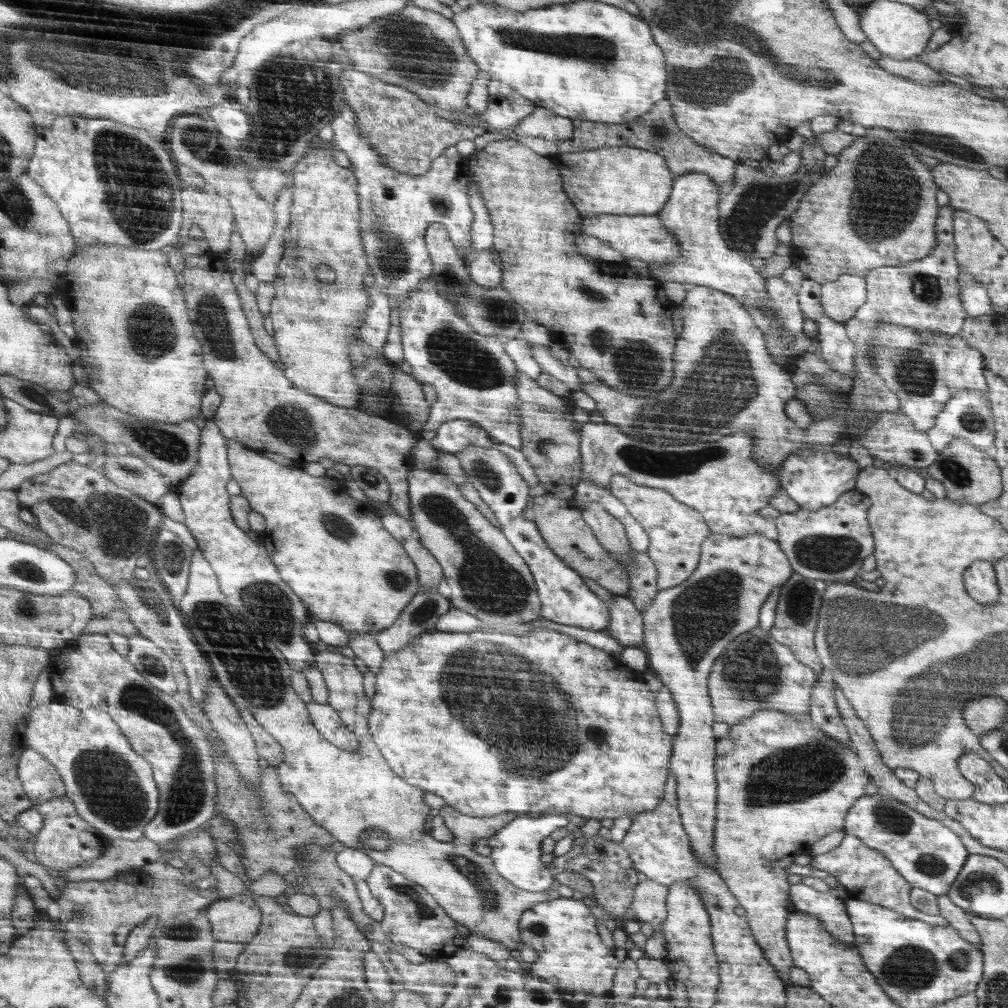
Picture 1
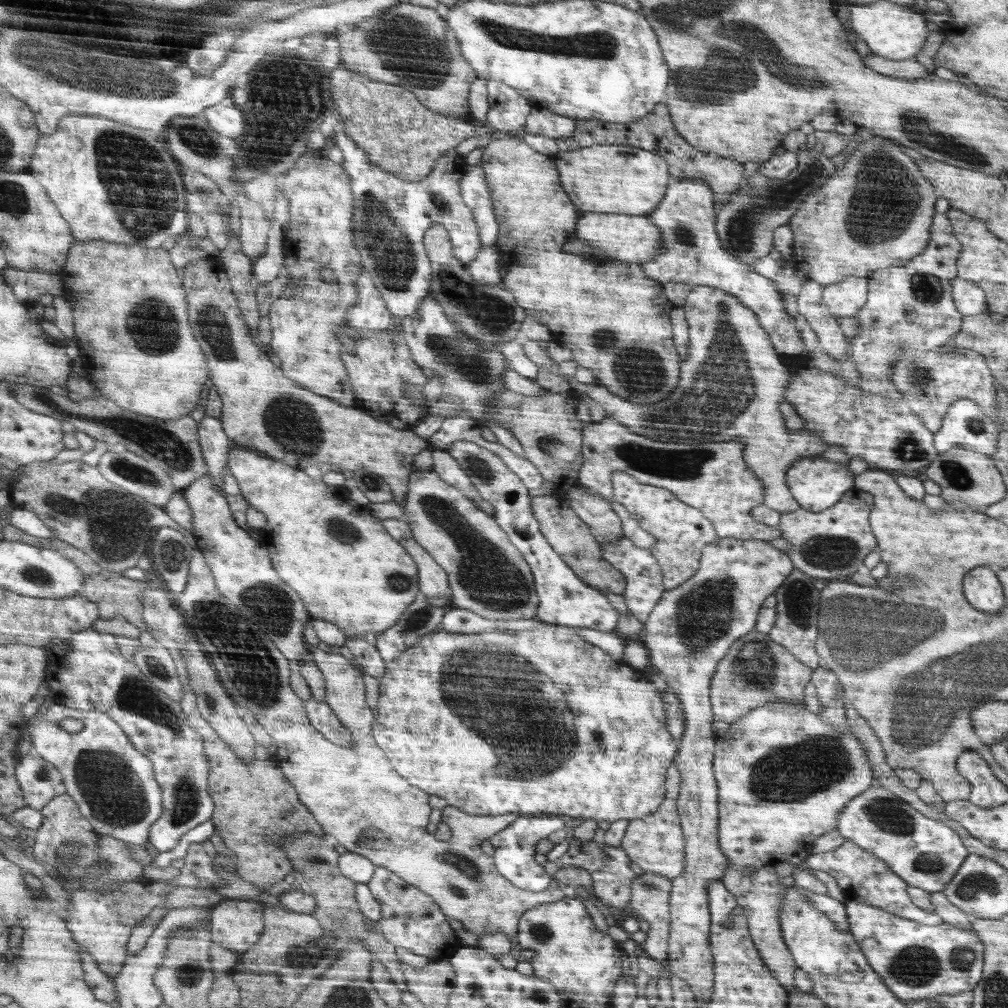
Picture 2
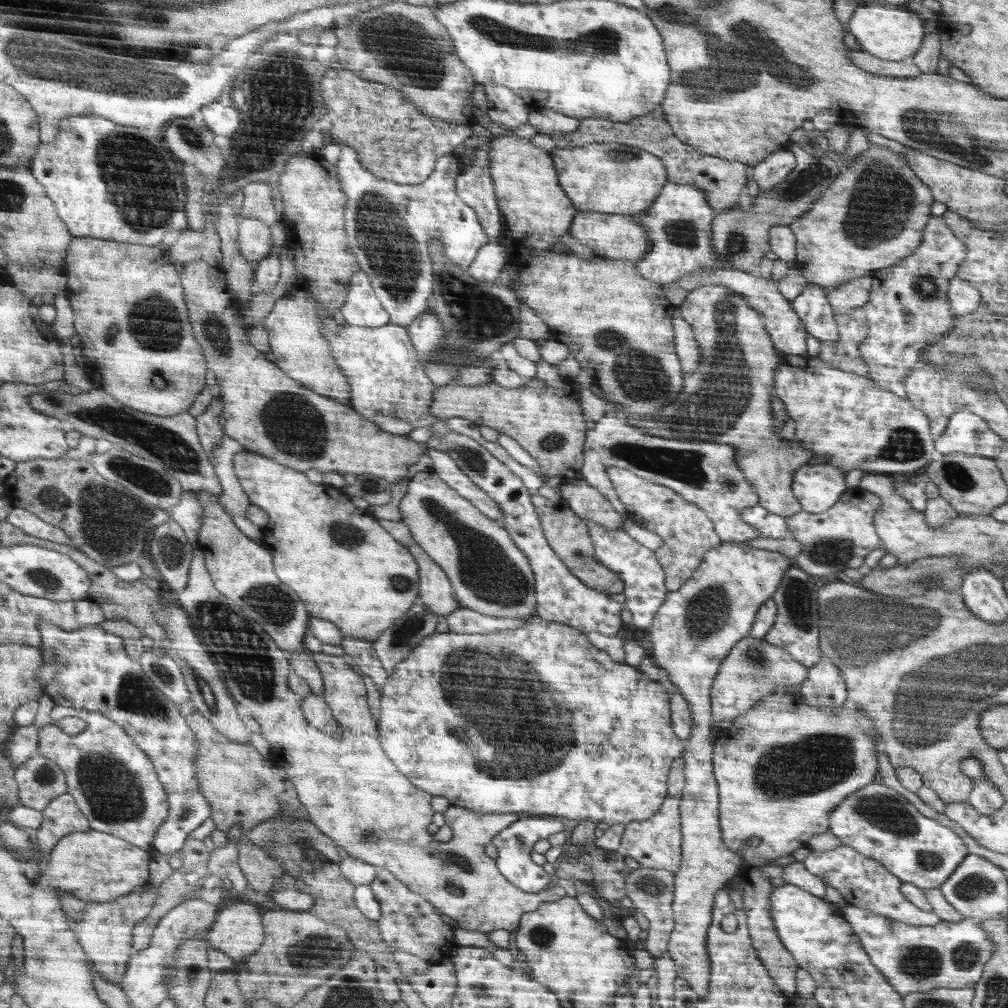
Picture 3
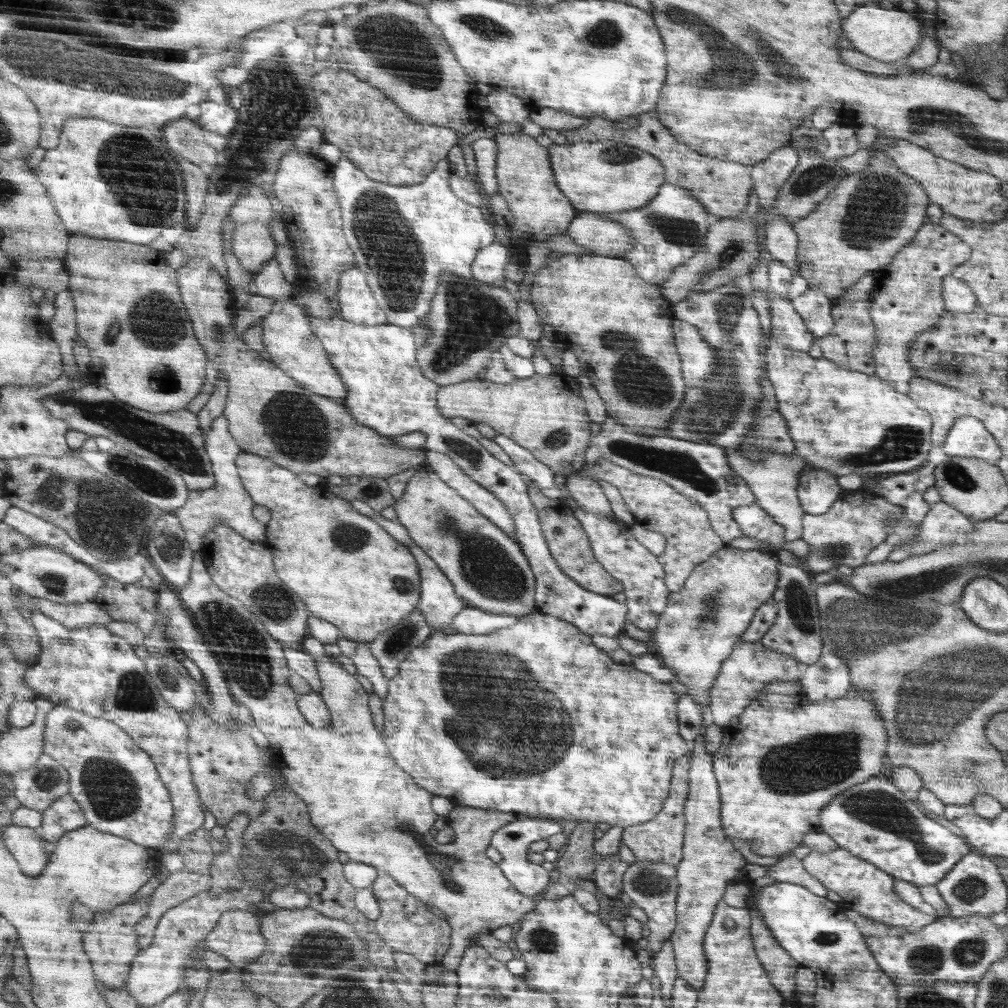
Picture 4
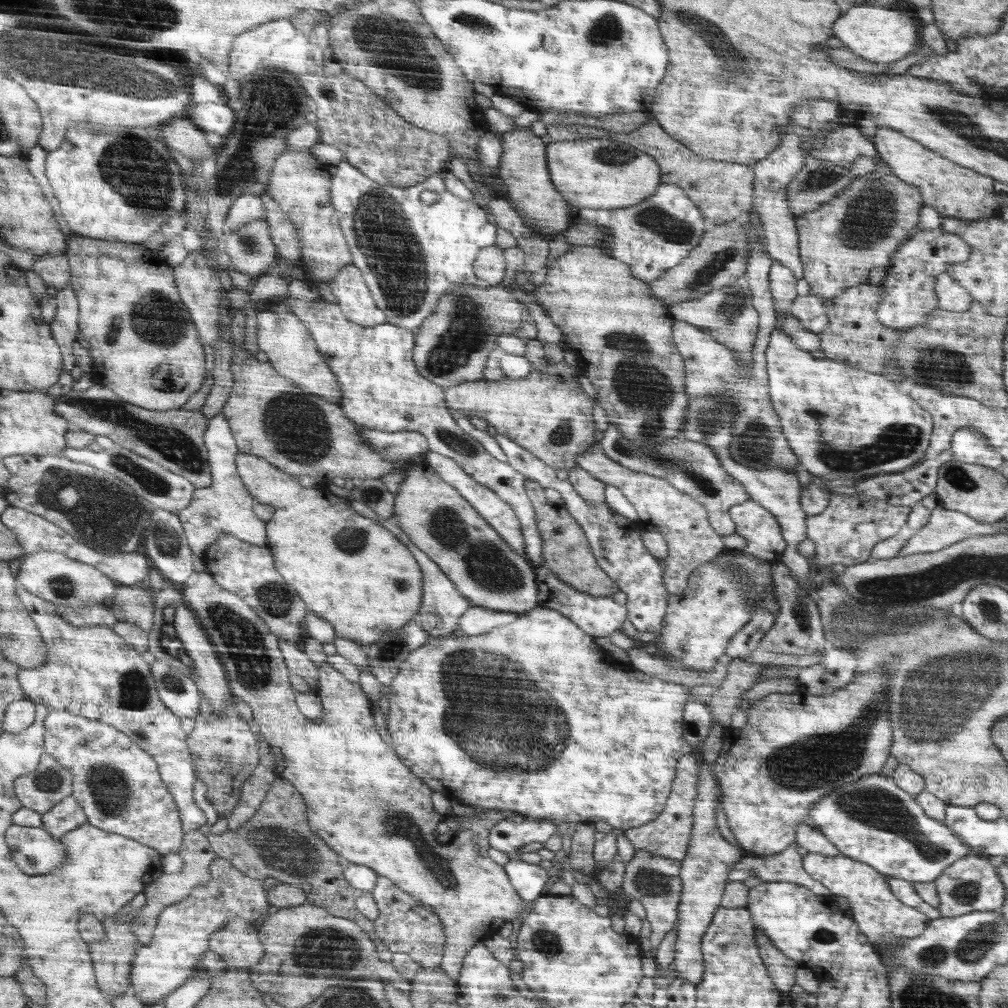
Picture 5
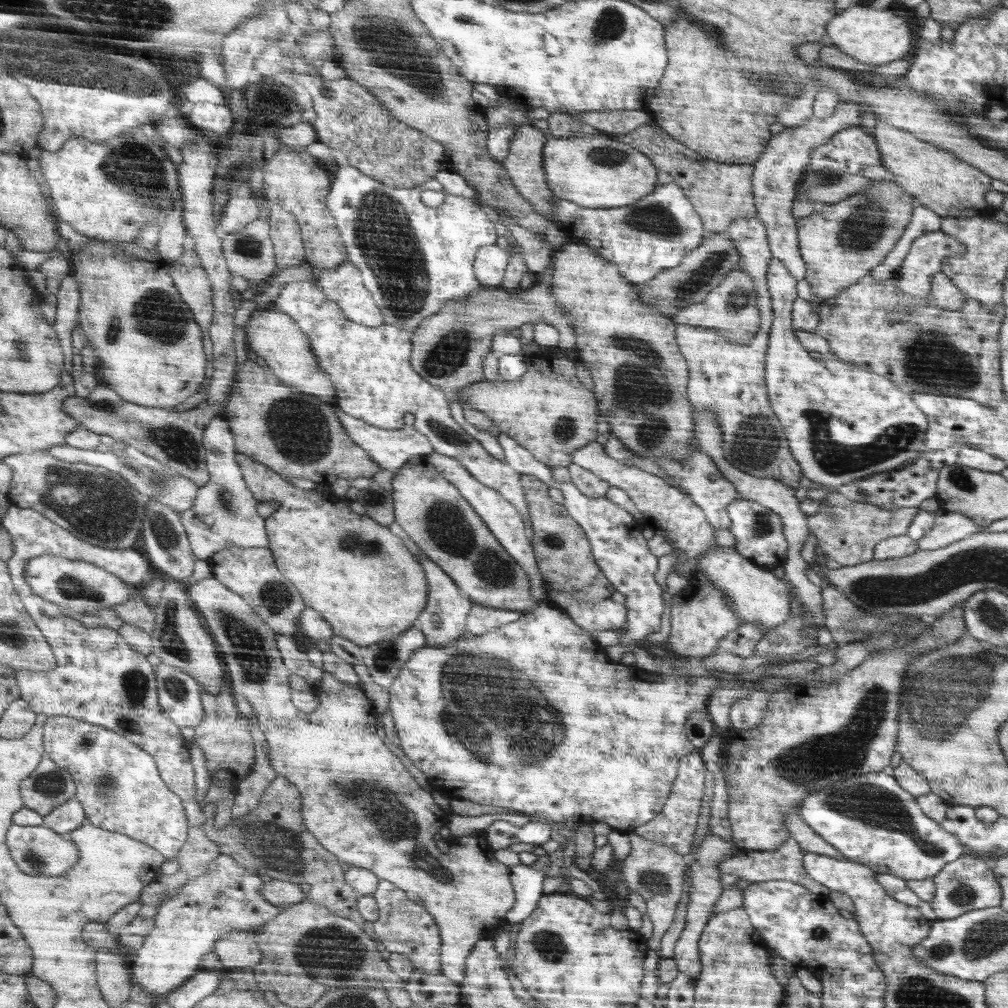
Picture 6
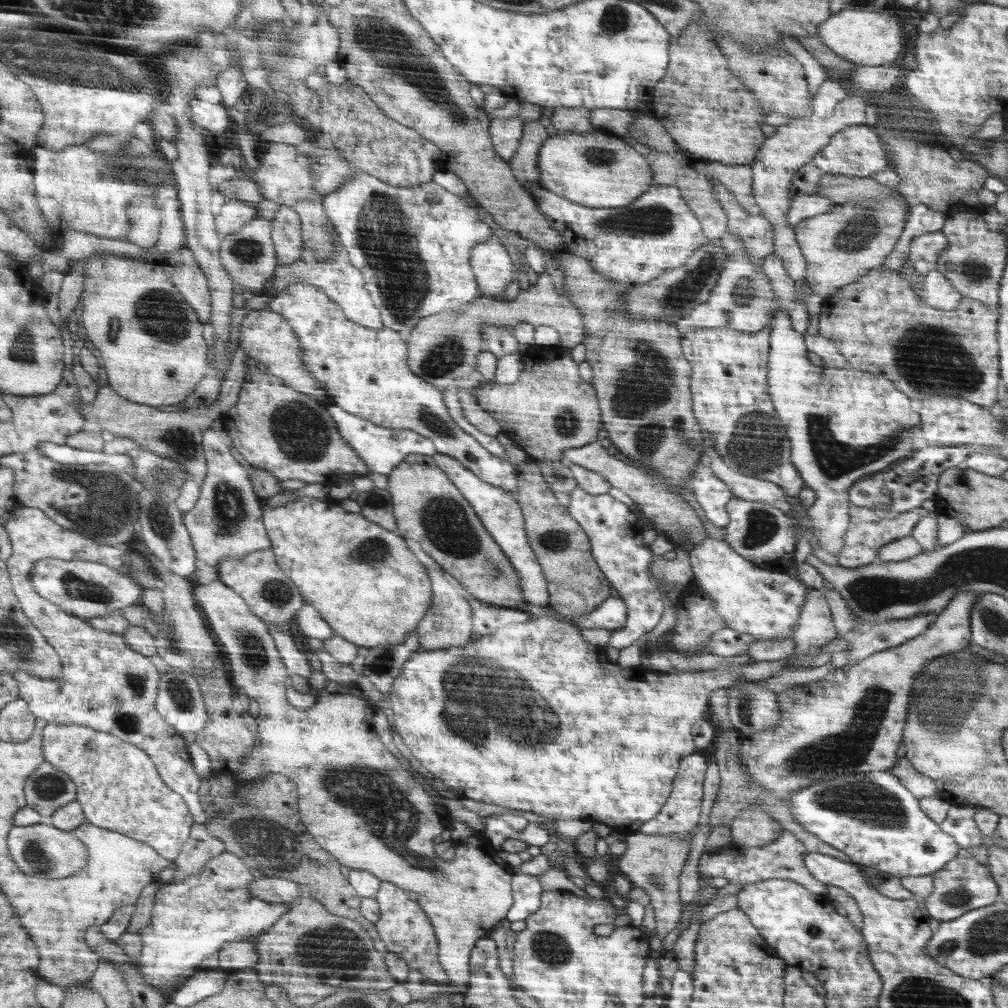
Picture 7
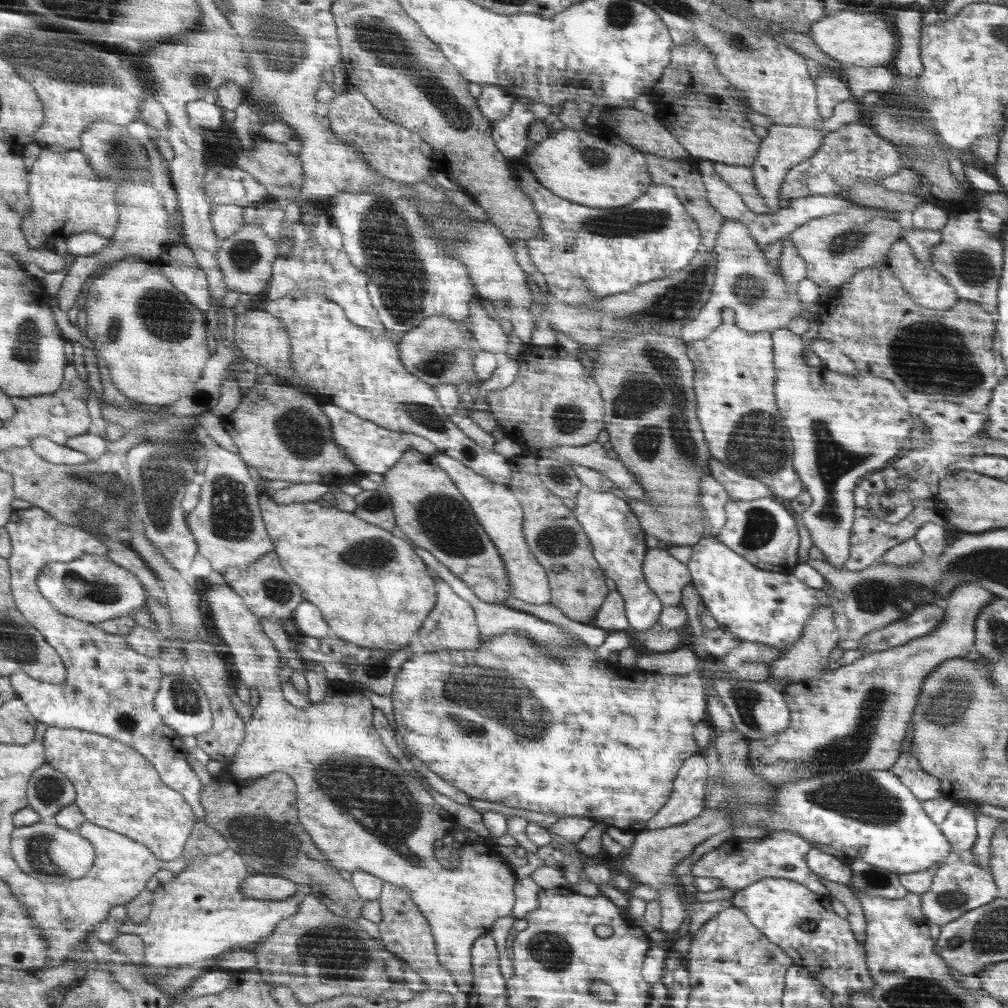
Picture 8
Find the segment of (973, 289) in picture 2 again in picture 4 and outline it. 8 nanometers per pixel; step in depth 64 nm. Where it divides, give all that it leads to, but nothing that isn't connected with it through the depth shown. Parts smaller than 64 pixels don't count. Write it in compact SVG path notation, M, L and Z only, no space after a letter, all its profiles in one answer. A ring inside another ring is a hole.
M952 274L942 277L942 296L945 310L953 313L972 312L978 304L973 290Z

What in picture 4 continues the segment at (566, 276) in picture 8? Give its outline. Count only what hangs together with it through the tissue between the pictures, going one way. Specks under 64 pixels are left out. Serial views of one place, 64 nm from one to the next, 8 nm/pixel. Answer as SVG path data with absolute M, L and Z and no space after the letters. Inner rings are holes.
M674 183L662 185L657 196L640 208L605 213L605 217L625 226L633 238L633 247L623 254L623 259L634 267L642 280L657 285L669 279L677 266L685 265L695 256L705 244L705 234L710 228L705 206L685 187L674 186Z

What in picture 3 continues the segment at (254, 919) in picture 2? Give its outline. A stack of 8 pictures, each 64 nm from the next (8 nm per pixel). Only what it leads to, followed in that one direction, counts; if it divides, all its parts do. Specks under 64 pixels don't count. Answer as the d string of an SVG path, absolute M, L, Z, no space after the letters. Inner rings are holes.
M243 901L226 905L207 934L211 947L224 951L237 964L242 964L260 949L265 939L261 920L262 914L254 903Z

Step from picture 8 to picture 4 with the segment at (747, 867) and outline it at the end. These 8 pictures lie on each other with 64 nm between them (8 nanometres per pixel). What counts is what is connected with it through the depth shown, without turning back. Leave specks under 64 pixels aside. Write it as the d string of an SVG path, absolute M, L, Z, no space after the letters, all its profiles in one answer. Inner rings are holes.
M784 854L780 861L768 867L768 878L773 878L777 882L790 882L802 887L806 887L814 894L826 897L828 890L820 883L820 880L811 876L803 867L803 861L793 854Z

